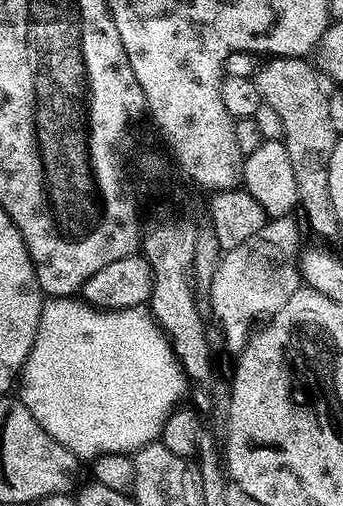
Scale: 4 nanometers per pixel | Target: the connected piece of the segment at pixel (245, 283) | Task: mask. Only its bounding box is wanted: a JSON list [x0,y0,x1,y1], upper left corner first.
[209,214,303,353]

